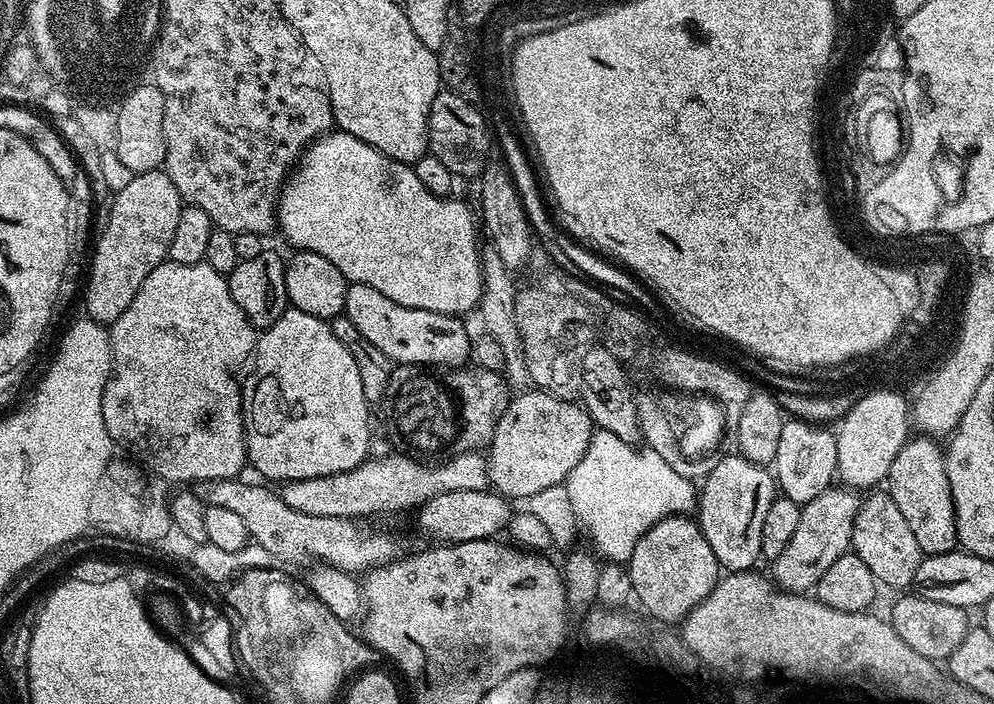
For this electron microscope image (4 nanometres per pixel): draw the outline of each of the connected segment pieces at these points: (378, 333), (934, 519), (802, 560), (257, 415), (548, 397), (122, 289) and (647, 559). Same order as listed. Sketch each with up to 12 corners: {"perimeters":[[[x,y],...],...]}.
{"perimeters":[[[349,283],[343,315],[397,365],[470,356],[463,319]],[[913,435],[886,477],[887,495],[921,553],[953,551],[956,507],[945,453]],[[833,486],[803,505],[775,557],[775,583],[811,589],[849,551],[859,491]],[[289,306],[242,384],[275,482],[369,459],[368,399],[331,323]],[[515,393],[486,452],[491,487],[529,498],[582,462],[576,400]],[[133,175],[96,240],[87,319],[111,326],[168,260],[182,207]],[[688,514],[658,521],[626,567],[635,599],[683,621],[722,575]]]}

